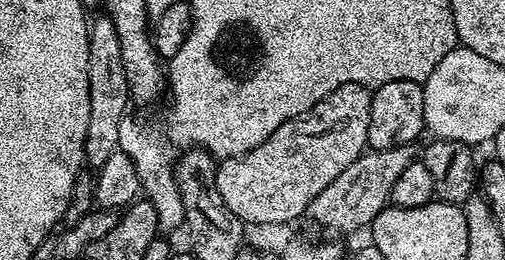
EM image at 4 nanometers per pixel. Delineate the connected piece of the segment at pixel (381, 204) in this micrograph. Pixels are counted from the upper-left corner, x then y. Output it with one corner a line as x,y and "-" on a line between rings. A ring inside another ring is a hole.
397,146
387,150
367,149
355,162
348,164
316,200
312,200
308,211
311,218
326,236
342,236
338,234
350,234
353,230
369,227
380,211
391,205
392,184
400,177
404,168
416,160
410,146

